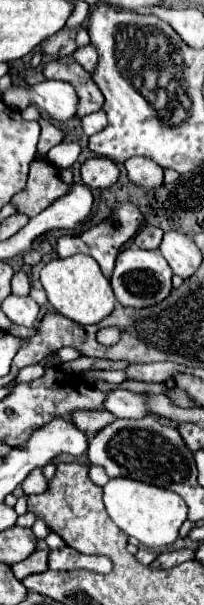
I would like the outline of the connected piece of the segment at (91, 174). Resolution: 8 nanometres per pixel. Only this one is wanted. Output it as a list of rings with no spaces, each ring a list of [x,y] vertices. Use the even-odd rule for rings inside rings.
[[[90,158],[82,164],[82,182],[90,188],[108,188],[118,180],[118,166],[108,158]]]

